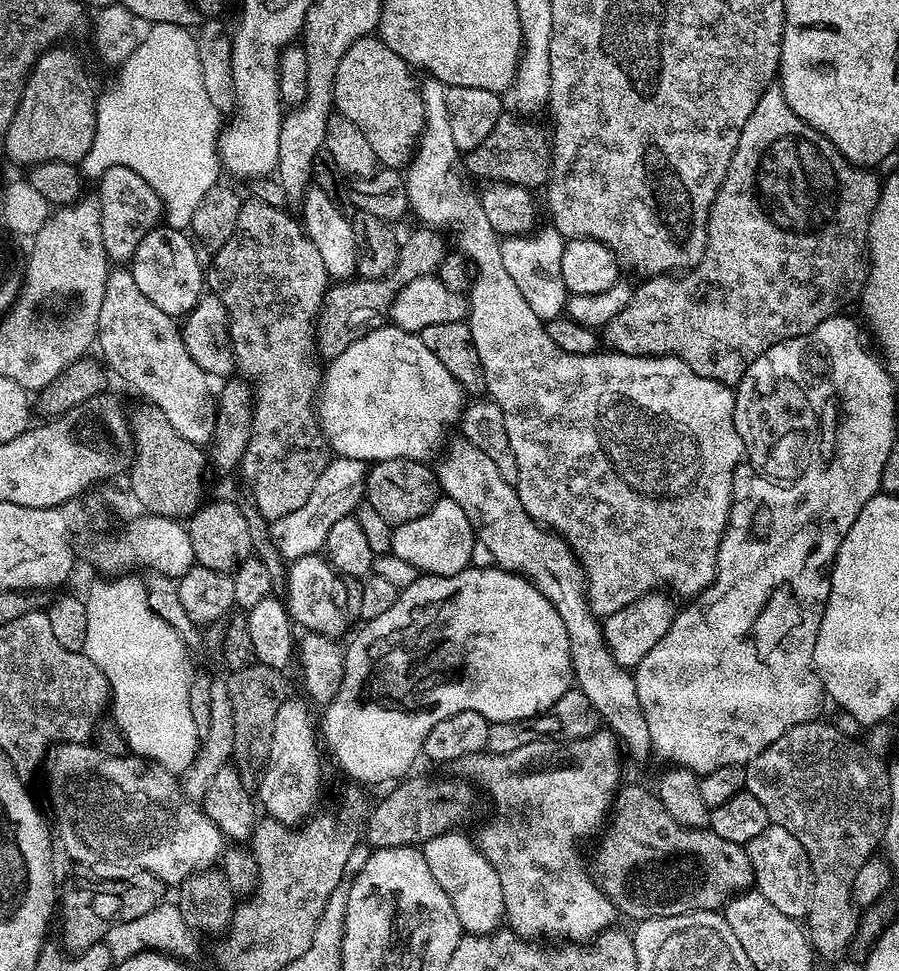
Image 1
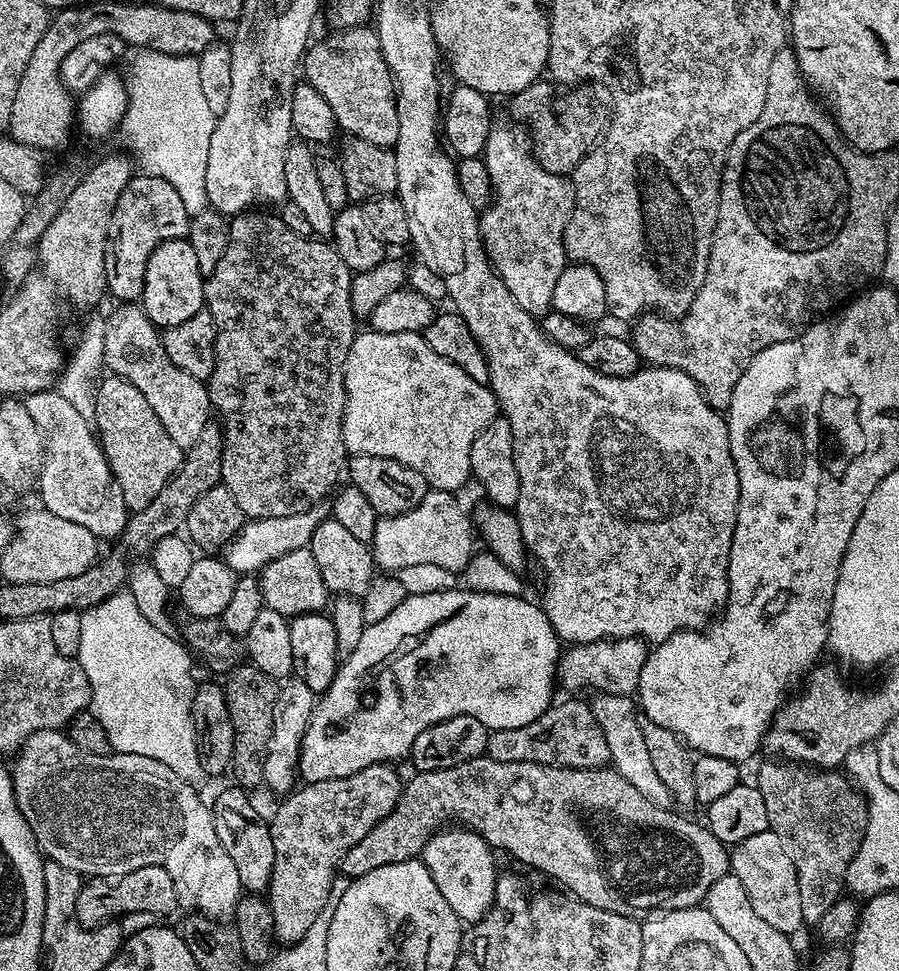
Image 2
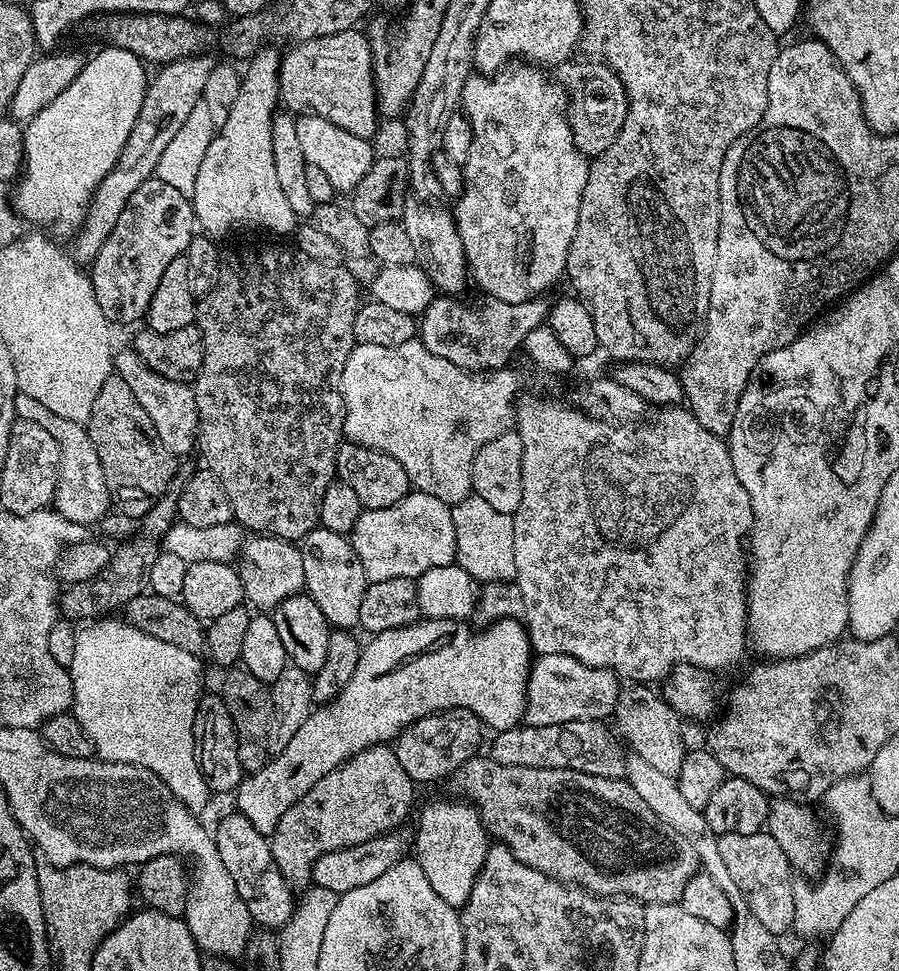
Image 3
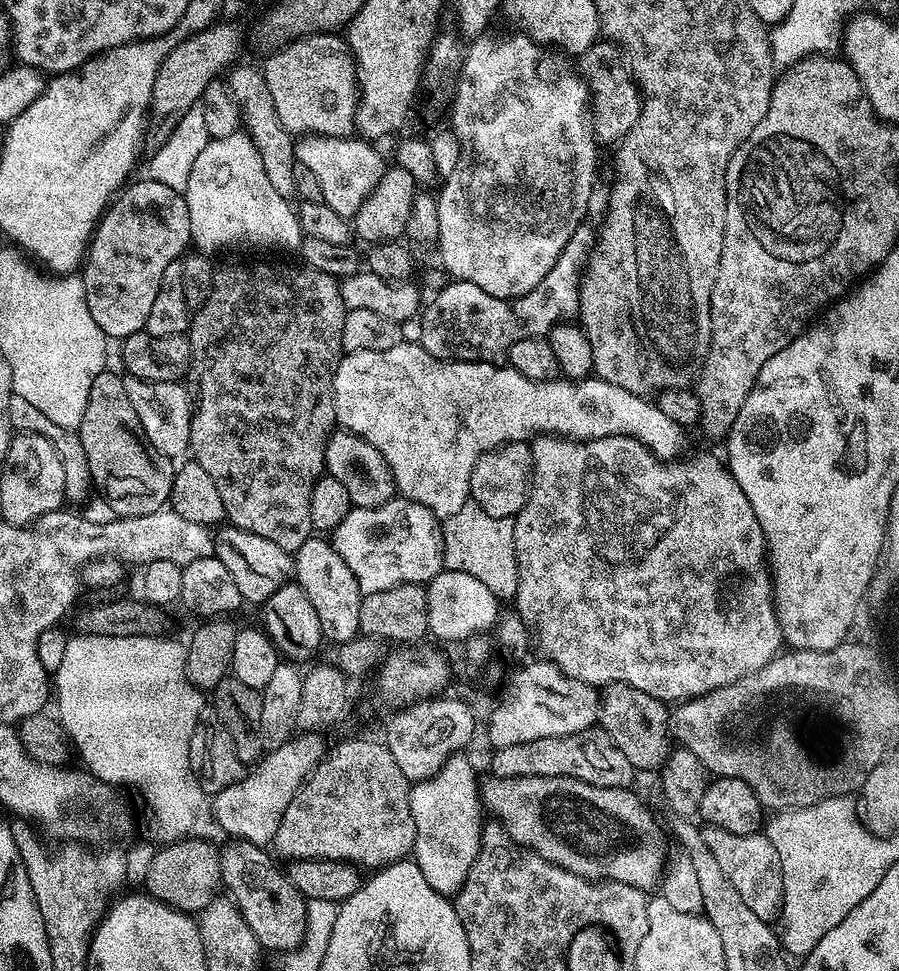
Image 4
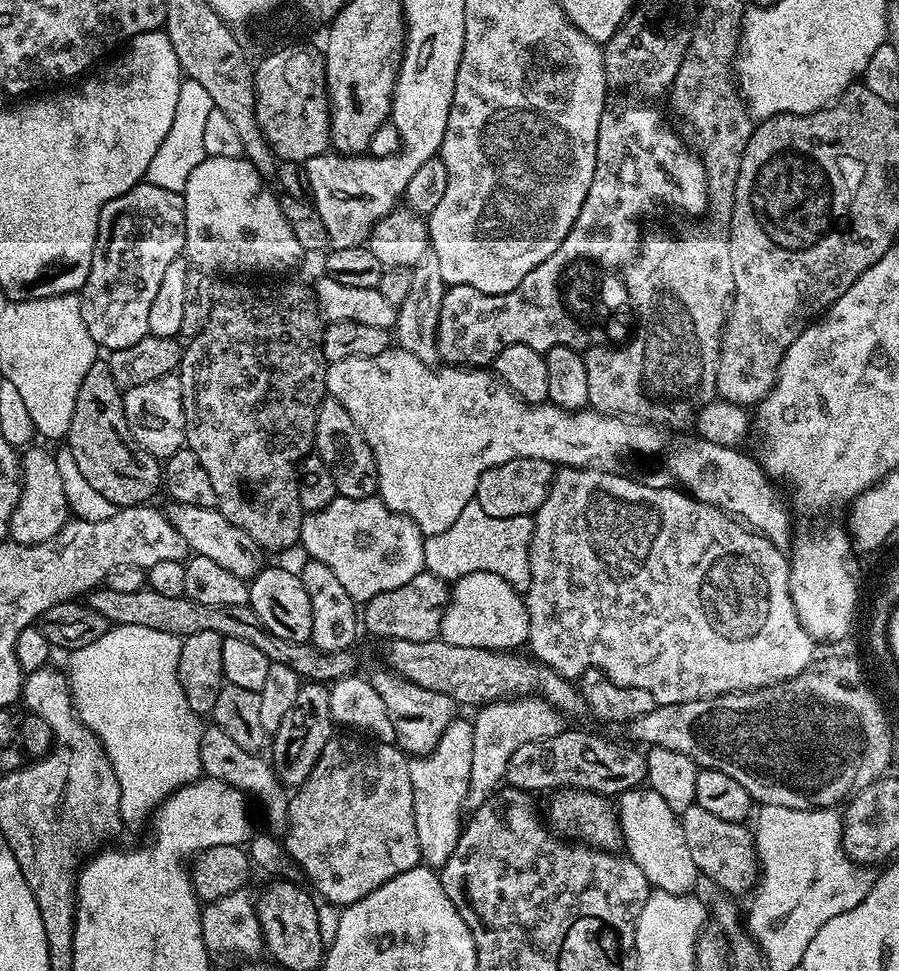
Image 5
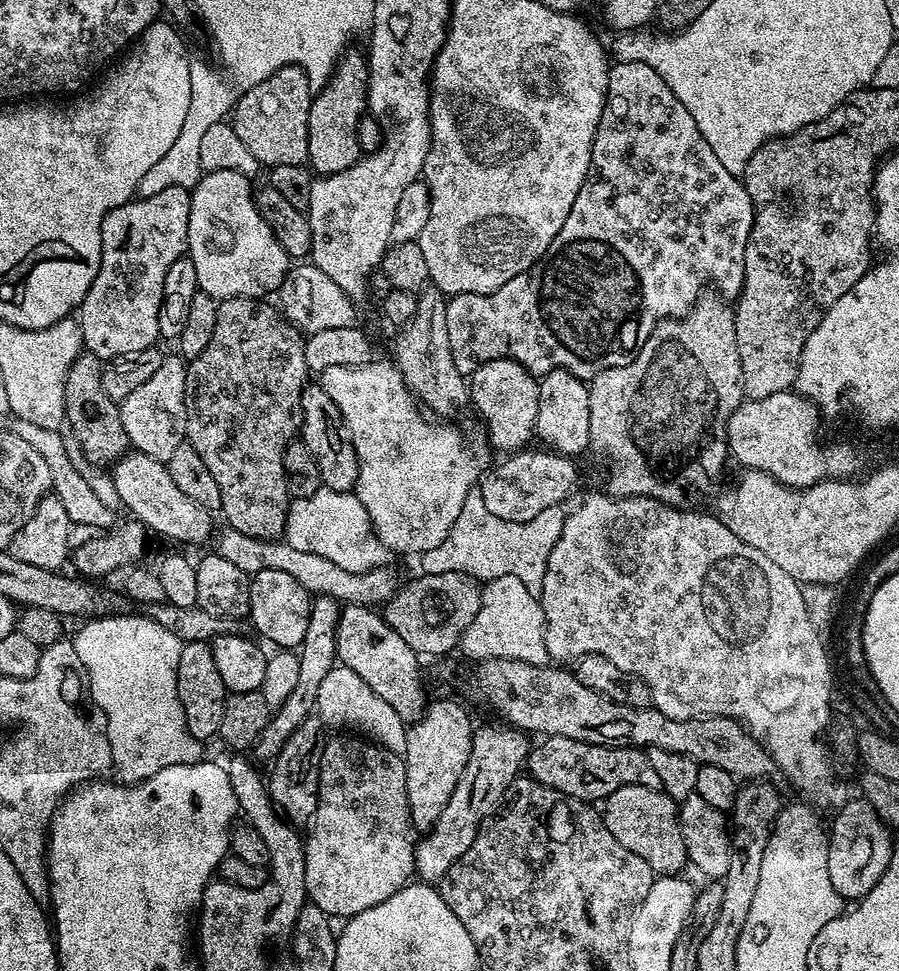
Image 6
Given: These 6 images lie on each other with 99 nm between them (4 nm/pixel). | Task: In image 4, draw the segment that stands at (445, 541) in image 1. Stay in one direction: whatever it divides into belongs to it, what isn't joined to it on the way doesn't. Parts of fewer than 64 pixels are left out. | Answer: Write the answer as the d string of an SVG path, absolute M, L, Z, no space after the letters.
M393 498L382 506L352 506L330 533L330 543L357 579L361 593L390 590L399 584L422 584L444 568L441 525L426 506Z

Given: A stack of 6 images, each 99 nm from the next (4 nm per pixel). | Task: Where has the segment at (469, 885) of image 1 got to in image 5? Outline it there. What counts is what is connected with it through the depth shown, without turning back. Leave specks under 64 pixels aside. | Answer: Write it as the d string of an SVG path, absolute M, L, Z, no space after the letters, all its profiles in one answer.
M451 720L438 738L438 746L408 765L410 786L414 790L414 826L418 826L420 859L427 867L439 870L454 854L462 831L460 807L465 807L470 786L470 761L474 755L472 720Z

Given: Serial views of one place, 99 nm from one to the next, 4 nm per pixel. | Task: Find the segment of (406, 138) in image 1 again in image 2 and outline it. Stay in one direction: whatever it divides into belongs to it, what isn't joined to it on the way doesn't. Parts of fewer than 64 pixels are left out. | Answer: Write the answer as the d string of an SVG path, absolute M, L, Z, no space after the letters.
M375 27L346 28L331 34L333 36L325 40L317 39L305 52L303 79L326 98L341 133L348 132L344 134L379 148L392 148L398 138L396 83L392 80L390 66L386 66L386 58L382 58Z

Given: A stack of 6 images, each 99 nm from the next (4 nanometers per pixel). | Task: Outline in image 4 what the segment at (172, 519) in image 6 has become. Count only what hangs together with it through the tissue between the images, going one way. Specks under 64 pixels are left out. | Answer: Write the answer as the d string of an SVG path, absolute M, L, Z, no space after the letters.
M220 526L215 529L212 547L222 566L230 570L230 575L238 586L238 594L242 594L242 598L249 605L263 605L264 600L274 594L274 590L293 579L293 553L282 550L282 546L274 546L274 542L269 542L267 538L258 538L258 534L250 534L241 528Z

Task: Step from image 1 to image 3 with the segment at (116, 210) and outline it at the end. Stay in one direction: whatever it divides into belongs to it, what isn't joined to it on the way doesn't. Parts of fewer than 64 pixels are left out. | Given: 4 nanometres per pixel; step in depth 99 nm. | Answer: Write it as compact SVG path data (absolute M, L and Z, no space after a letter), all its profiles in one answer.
M153 178L142 182L142 186L138 186L138 190L130 194L130 202L126 202L122 214L118 214L114 230L110 230L110 236L106 238L106 242L102 242L90 265L94 294L97 295L102 313L109 321L121 320L122 323L128 324L131 320L143 321L147 317L150 298L154 298L154 290L158 290L158 282L166 266L183 257L197 232L196 211L192 208L191 199L184 196L182 190L174 190L174 186Z

